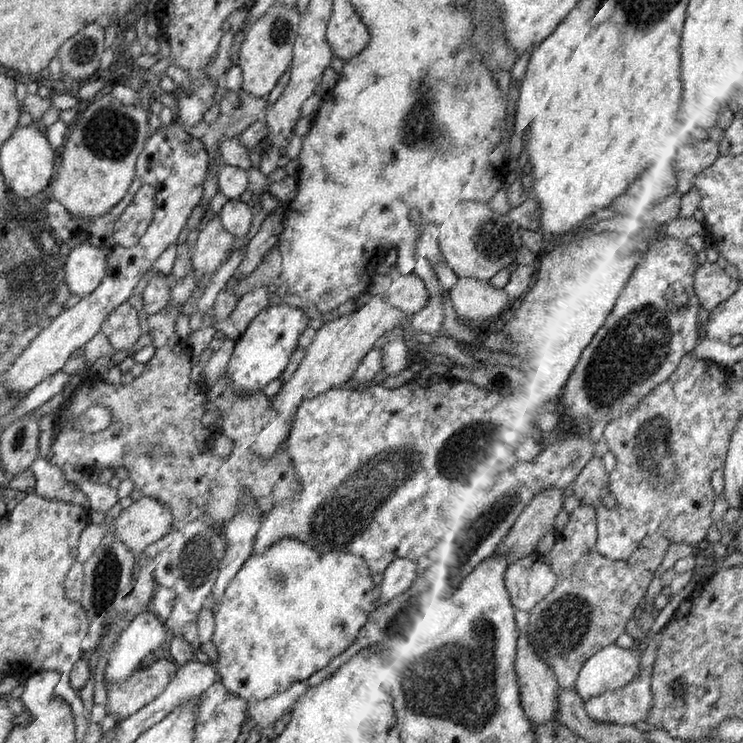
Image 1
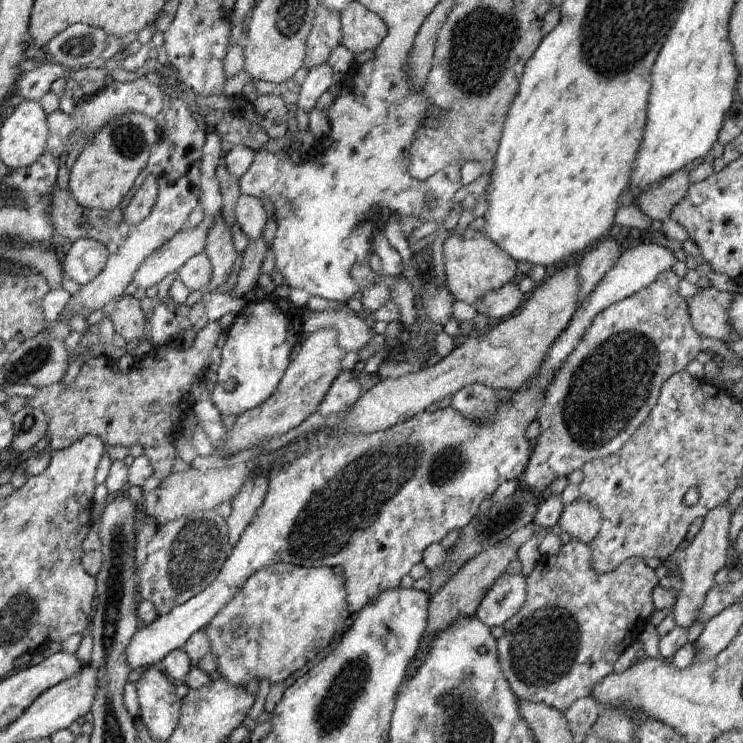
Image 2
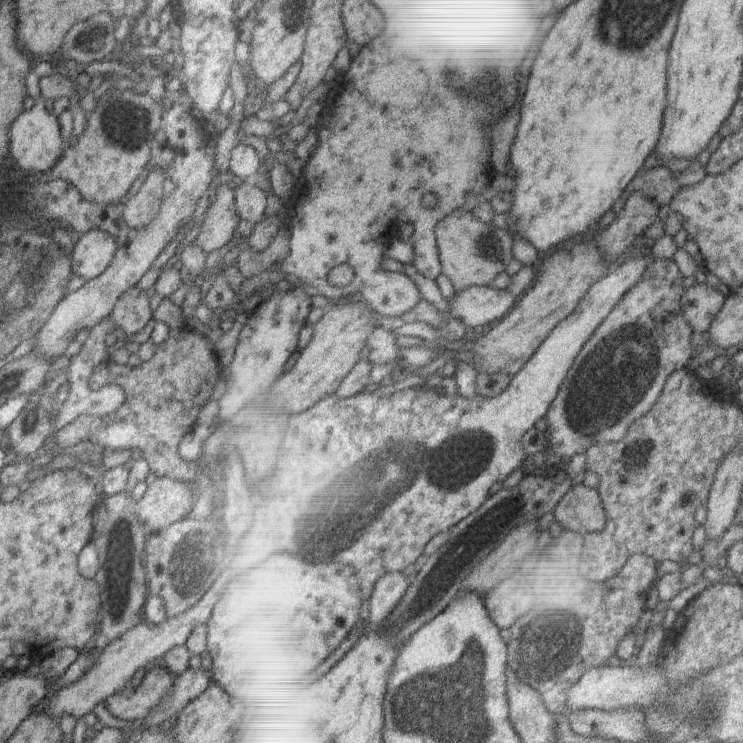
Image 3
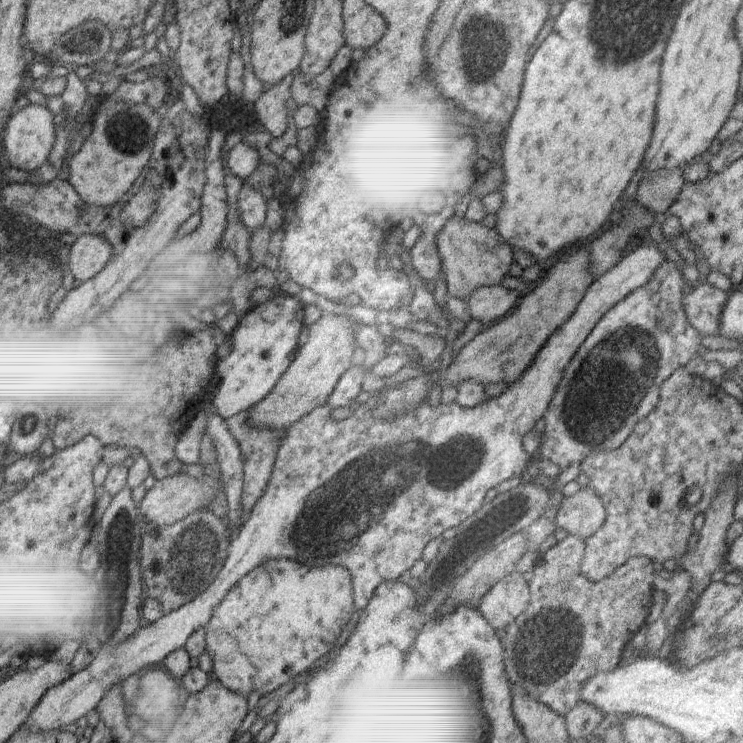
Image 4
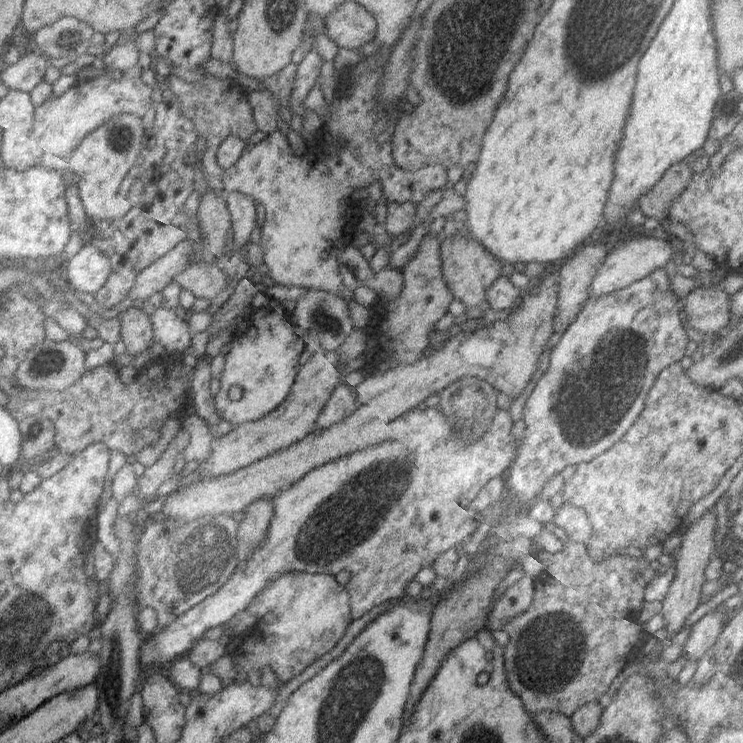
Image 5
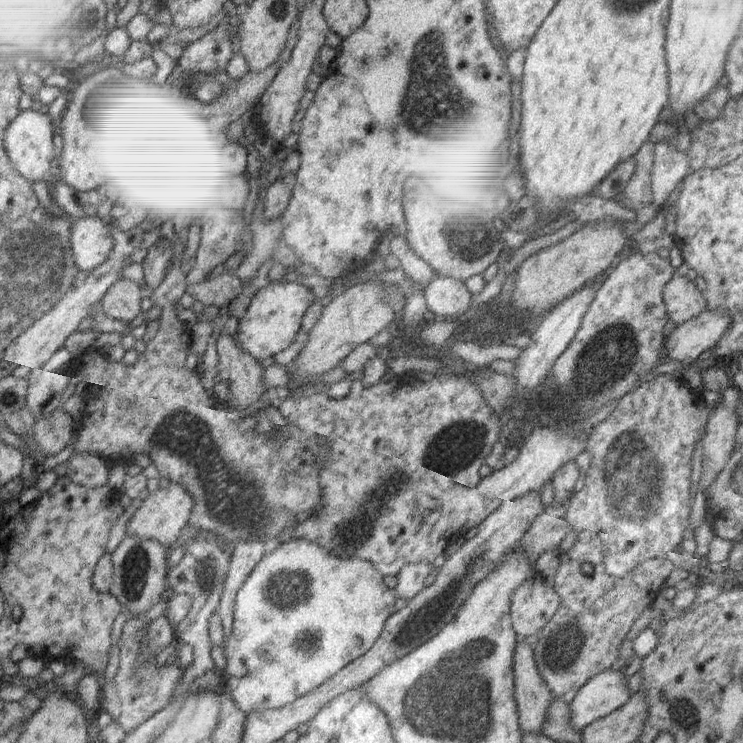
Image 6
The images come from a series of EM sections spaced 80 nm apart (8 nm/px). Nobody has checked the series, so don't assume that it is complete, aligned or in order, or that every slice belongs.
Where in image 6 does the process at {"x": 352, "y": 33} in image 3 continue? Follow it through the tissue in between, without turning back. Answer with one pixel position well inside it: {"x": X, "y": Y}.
{"x": 345, "y": 9}

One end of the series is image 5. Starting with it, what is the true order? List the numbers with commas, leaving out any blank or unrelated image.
5, 2, 4, 3, 1, 6

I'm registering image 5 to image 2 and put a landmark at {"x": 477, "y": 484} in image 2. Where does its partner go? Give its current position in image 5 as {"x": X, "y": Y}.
{"x": 469, "y": 478}

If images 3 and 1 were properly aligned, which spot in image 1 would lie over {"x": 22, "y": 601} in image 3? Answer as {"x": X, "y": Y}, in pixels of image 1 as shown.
{"x": 8, "y": 619}

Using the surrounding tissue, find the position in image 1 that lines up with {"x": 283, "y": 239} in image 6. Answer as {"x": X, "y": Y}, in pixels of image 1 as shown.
{"x": 284, "y": 261}

